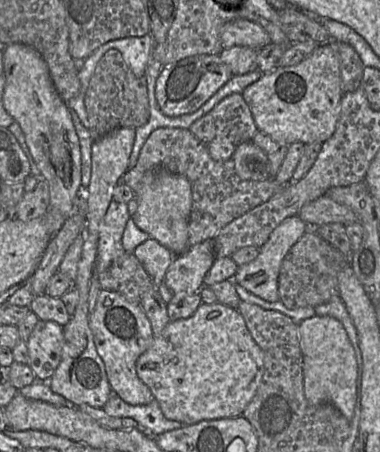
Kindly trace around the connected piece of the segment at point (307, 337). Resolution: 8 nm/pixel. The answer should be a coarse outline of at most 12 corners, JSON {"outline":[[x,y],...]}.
{"outline":[[298,324],[304,395],[350,422],[357,361],[343,325]]}

